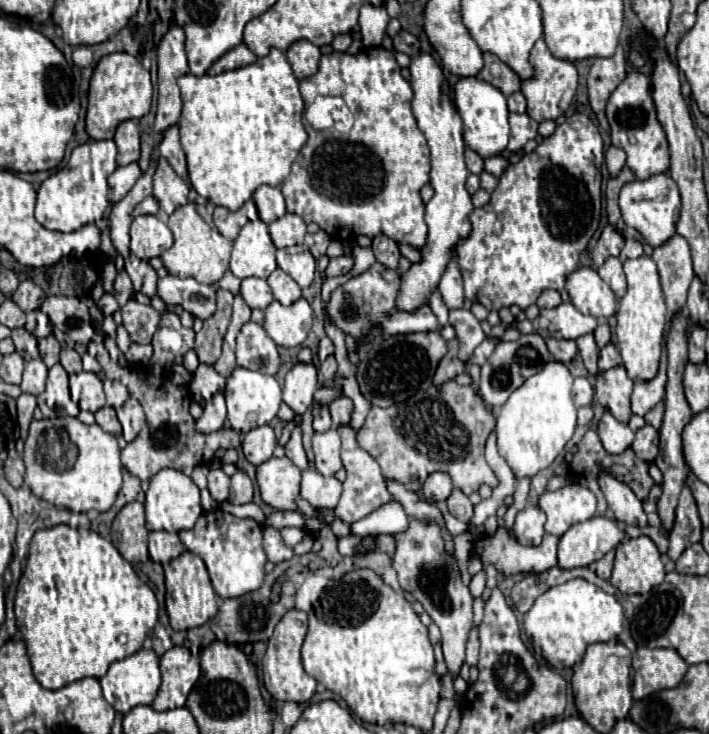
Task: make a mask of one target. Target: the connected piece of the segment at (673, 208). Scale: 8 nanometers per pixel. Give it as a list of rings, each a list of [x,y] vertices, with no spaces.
[[[668,173],[652,175],[650,179],[634,179],[626,183],[620,191],[620,209],[622,219],[628,227],[634,227],[642,233],[642,237],[652,245],[658,247],[668,241],[676,233],[676,217],[680,215],[680,193],[678,185]]]

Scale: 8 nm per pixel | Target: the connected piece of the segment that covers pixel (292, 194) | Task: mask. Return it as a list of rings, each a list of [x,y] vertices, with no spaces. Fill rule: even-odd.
[[[376,47],[374,55],[350,55],[338,51],[322,55],[316,75],[312,75],[310,79],[302,79],[300,91],[306,103],[312,103],[318,95],[342,97],[352,109],[356,121],[352,131],[340,137],[324,137],[322,141],[322,137],[318,139],[316,135],[310,135],[312,147],[310,143],[302,147],[298,159],[292,165],[290,177],[280,187],[286,199],[286,209],[300,215],[306,223],[316,223],[334,241],[354,241],[360,235],[388,235],[398,243],[406,243],[420,249],[426,243],[428,235],[420,189],[430,181],[430,149],[412,115],[412,87],[402,77],[394,51],[386,47]]]

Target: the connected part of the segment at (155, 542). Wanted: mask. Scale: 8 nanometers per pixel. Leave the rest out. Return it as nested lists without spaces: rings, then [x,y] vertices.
[[[152,531],[148,537],[148,551],[152,561],[156,563],[170,563],[170,559],[176,559],[180,553],[186,551],[180,537],[176,533],[168,531]]]

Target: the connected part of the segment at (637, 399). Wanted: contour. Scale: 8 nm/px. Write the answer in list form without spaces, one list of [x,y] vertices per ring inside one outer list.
[[[662,353],[660,371],[654,379],[634,383],[634,393],[632,393],[632,399],[630,399],[632,413],[644,417],[656,403],[662,401],[664,387],[666,387],[666,353]]]

